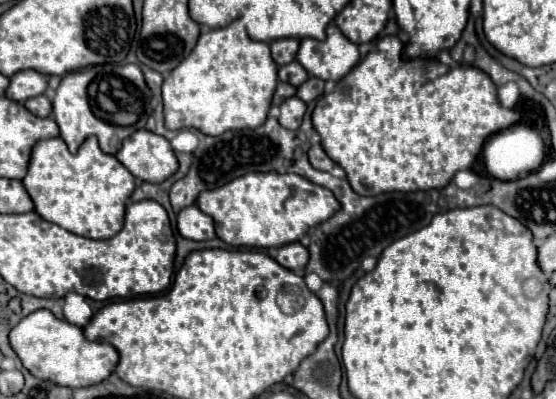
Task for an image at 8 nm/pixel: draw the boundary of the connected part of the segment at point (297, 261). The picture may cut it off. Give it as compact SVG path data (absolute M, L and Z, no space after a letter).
M288 243L288 245L278 247L278 253L274 259L290 271L302 271L308 259L308 251L302 243Z

